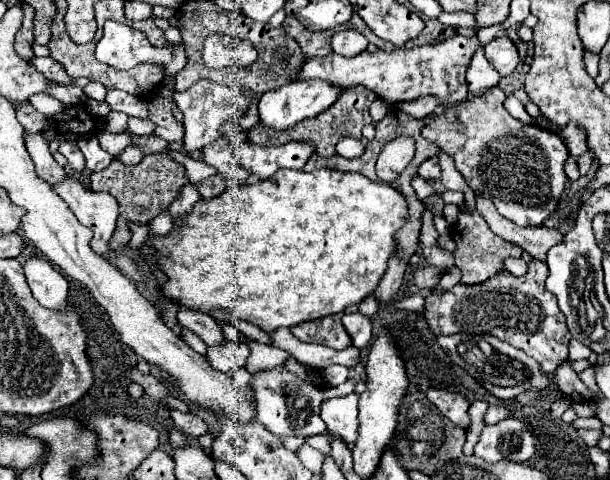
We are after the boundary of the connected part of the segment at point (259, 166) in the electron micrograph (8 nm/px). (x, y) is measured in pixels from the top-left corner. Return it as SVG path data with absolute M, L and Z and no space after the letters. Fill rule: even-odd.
M229 120L223 126L223 136L231 138L239 146L239 158L247 172L257 176L259 180L271 178L281 168L297 168L301 170L309 156L315 152L313 142L309 140L291 140L282 146L251 146L247 134L237 130L237 122Z

